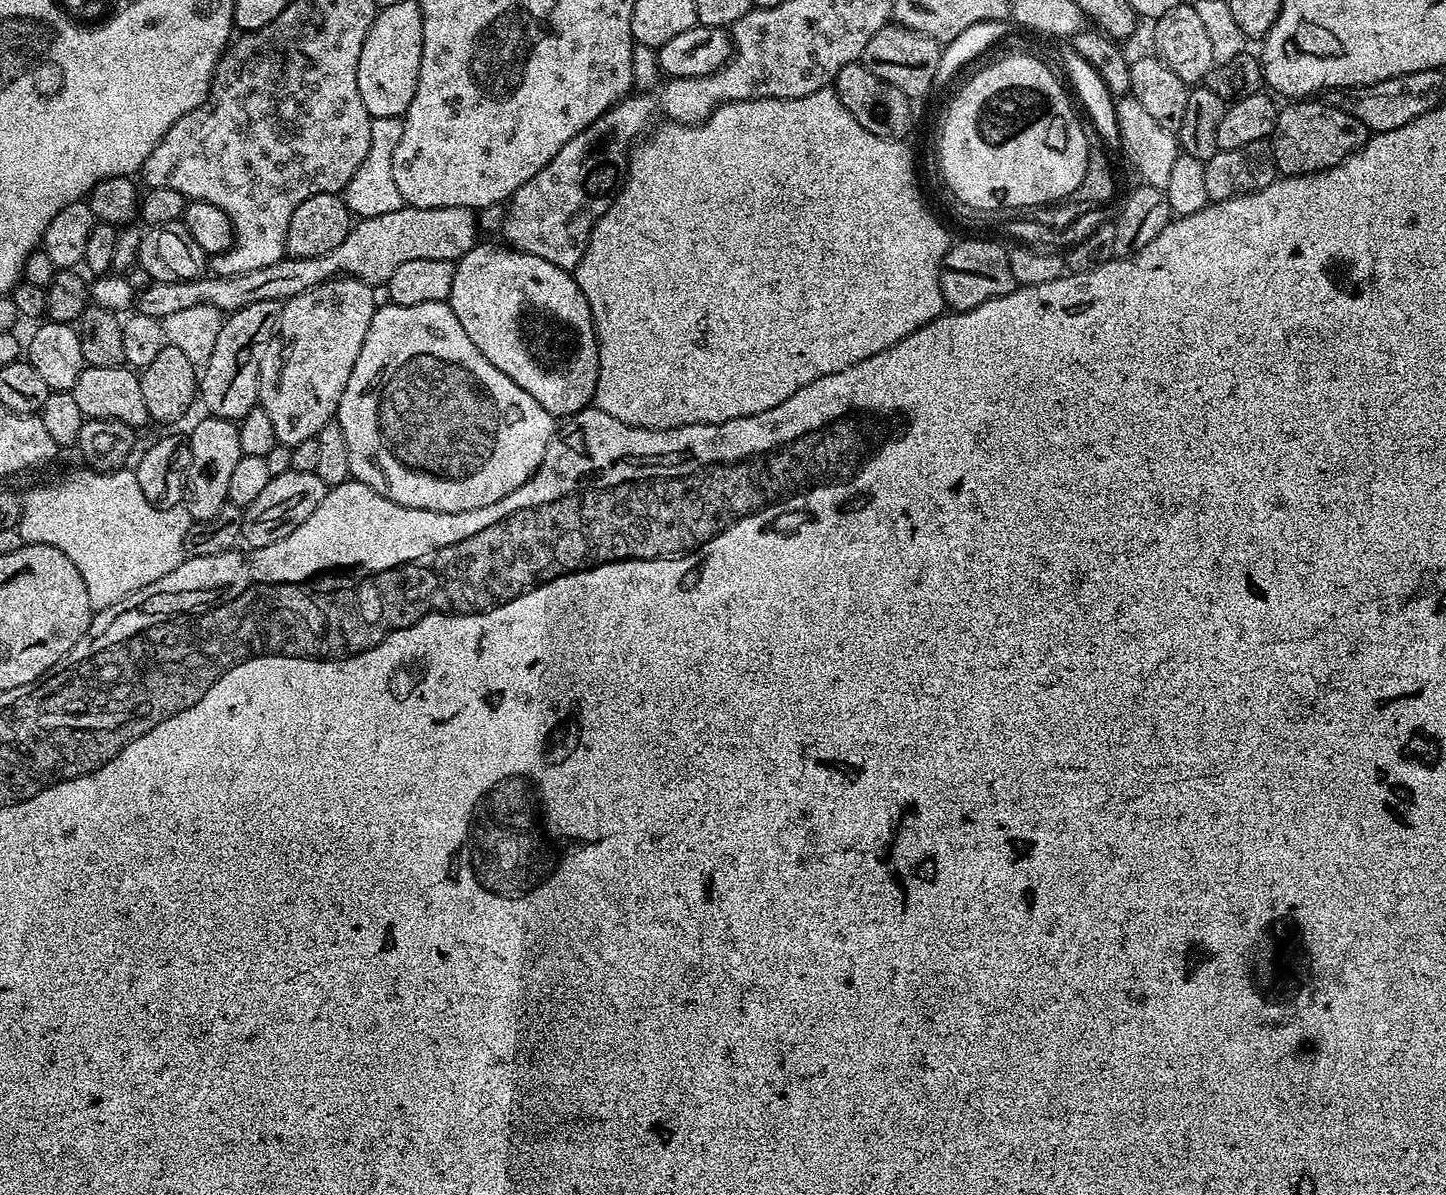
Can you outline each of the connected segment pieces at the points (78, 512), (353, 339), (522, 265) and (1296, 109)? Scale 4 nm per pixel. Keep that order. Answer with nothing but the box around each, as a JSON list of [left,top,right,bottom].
[[18,467,194,610],[258,278,377,446],[447,242,600,418],[1270,98,1369,176]]

